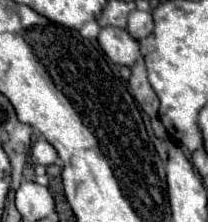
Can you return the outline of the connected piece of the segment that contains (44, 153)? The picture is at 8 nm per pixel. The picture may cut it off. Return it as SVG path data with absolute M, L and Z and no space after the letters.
M39 138L33 144L33 150L31 150L31 162L33 164L43 164L43 166L55 164L57 162L57 150L45 138Z

